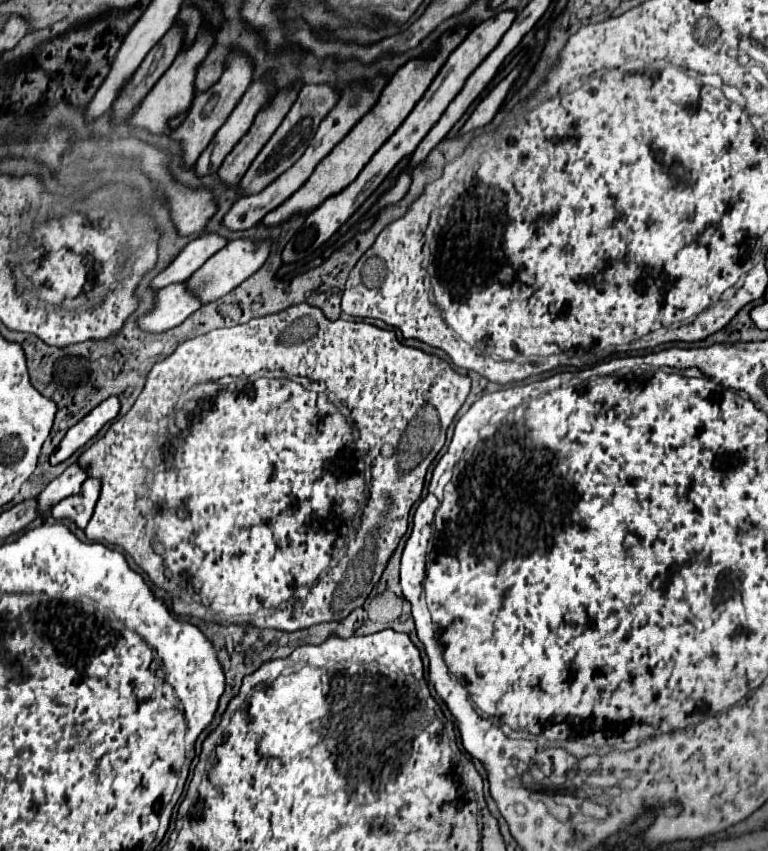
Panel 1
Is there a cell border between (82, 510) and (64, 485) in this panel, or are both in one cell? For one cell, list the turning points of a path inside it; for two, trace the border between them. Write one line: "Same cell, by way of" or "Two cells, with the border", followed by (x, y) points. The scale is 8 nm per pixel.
Two cells, with the border (50, 514), (52, 507), (56, 503), (70, 495), (79, 493), (82, 483), (87, 478)

